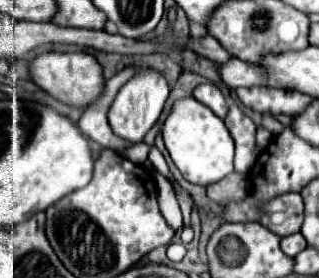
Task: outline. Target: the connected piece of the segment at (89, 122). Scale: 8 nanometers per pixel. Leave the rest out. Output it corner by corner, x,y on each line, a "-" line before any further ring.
128,65
124,67
120,73
116,73
110,81
106,81
106,87
100,95
100,99
96,103
92,103
80,117
78,125
80,129
90,137
94,139
96,143
100,143
102,147
106,149
112,149
114,151
121,150
122,148
130,147
130,143
117,137
112,133
112,129
108,127
108,121
106,121
106,113
116,97
116,93
120,91
120,87
130,79
134,77
134,67

